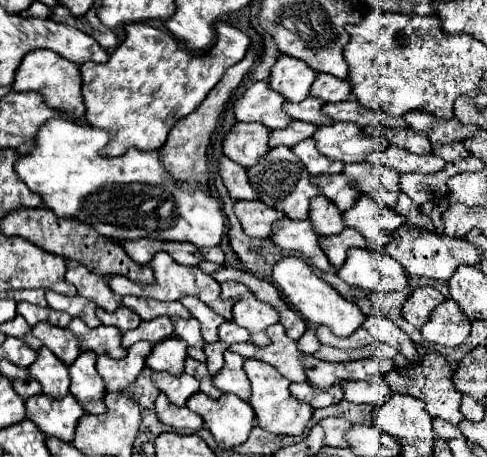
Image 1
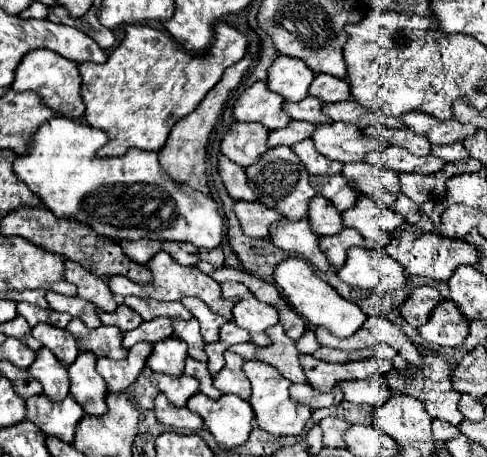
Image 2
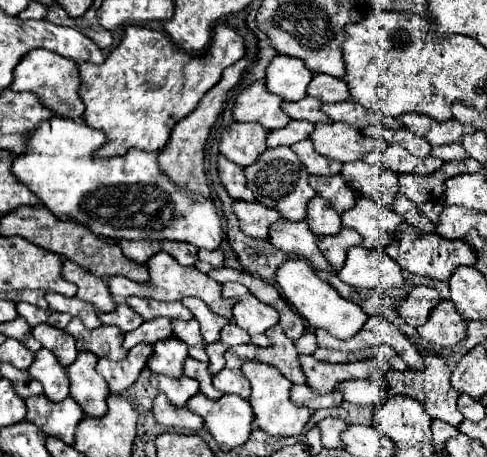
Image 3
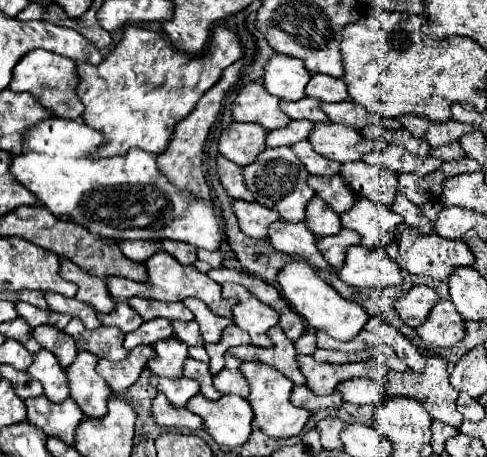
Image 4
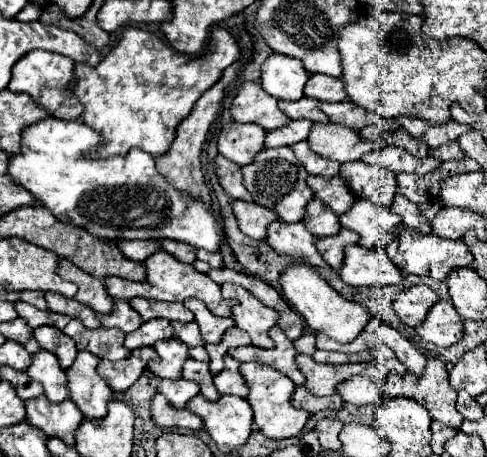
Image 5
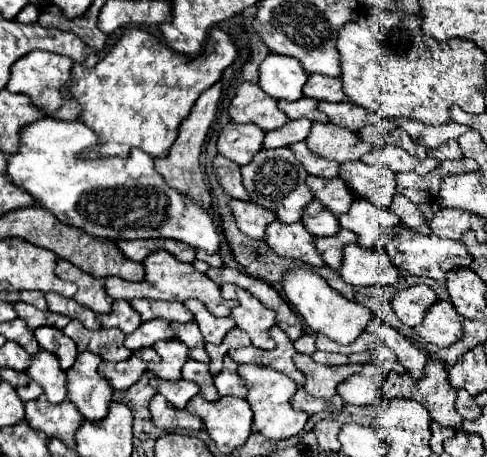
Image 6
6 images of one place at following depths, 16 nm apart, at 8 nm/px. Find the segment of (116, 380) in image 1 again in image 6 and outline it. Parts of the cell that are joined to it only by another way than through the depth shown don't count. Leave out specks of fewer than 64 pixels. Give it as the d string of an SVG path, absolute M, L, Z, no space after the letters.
M142 348L142 352L132 352L132 356L118 364L108 364L100 368L100 374L108 378L114 390L126 390L132 384L140 380L140 376L146 372L150 362L158 362L158 354L154 348Z

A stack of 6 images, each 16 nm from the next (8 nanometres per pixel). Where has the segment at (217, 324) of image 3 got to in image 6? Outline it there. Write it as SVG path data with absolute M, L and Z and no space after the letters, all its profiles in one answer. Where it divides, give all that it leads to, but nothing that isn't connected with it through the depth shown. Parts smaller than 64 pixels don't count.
M186 300L184 306L194 314L194 320L200 326L200 332L204 334L206 342L220 344L224 340L224 336L234 328L230 318L216 318L212 314L208 314L204 304L200 304L198 300Z

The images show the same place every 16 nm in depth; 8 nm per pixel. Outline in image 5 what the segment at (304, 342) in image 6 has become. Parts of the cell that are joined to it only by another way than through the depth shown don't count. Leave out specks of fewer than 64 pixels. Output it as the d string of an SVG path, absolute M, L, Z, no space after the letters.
M306 332L306 334L302 334L302 336L300 336L300 338L294 342L294 348L296 348L300 354L312 354L312 352L316 350L314 342L316 342L314 334Z

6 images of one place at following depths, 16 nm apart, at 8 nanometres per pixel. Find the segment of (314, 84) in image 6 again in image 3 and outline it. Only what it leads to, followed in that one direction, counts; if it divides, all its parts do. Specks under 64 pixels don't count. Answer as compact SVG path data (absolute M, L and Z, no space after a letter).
M314 74L308 84L308 96L314 96L322 102L344 102L350 100L348 86L344 80L328 76L328 74Z

